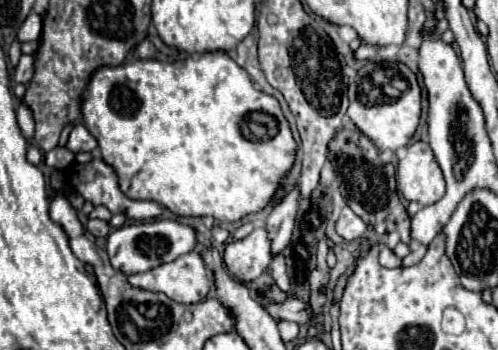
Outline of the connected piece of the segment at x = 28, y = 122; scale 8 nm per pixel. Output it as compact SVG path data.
M20 102L18 110L16 110L16 116L18 116L18 124L20 124L24 136L26 136L26 138L32 138L32 136L34 136L34 118L32 118L32 110L30 110L24 102Z

